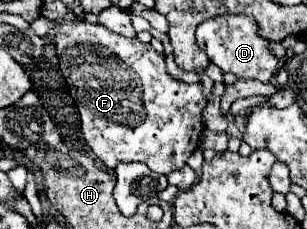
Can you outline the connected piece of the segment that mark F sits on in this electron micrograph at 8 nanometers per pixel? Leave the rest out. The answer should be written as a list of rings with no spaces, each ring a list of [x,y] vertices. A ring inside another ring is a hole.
[[[64,20],[56,26],[54,40],[60,58],[60,70],[80,112],[82,134],[106,168],[114,170],[120,162],[142,162],[152,172],[170,174],[186,164],[188,156],[198,148],[200,134],[204,130],[202,110],[206,100],[202,86],[176,82],[166,72],[164,54],[158,54],[150,44],[142,44],[136,38],[122,38],[100,24]]]

